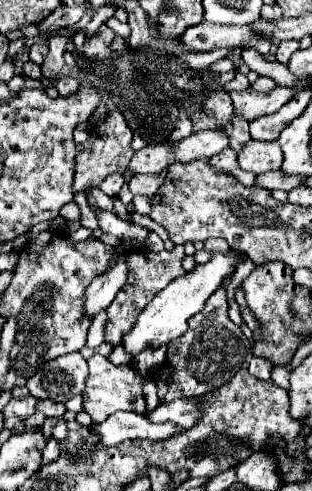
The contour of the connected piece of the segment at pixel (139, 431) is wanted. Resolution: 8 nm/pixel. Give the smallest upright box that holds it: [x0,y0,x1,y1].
[94,411,184,447]

